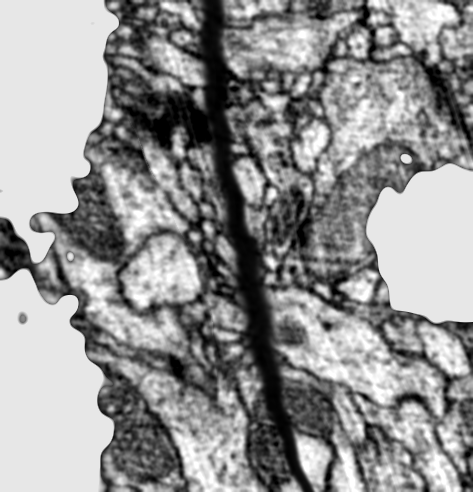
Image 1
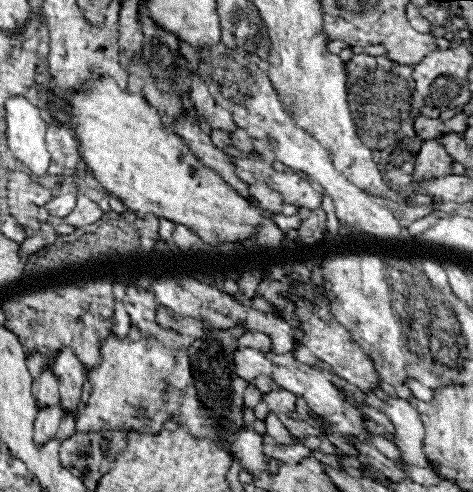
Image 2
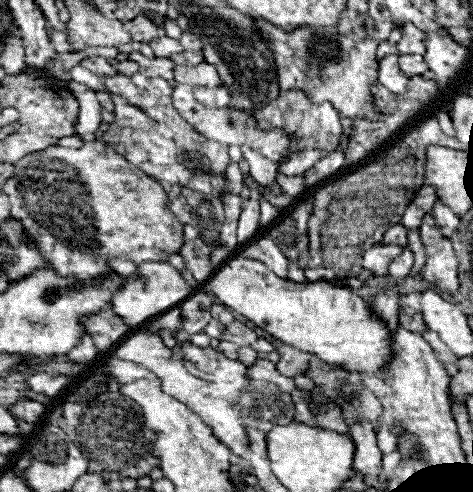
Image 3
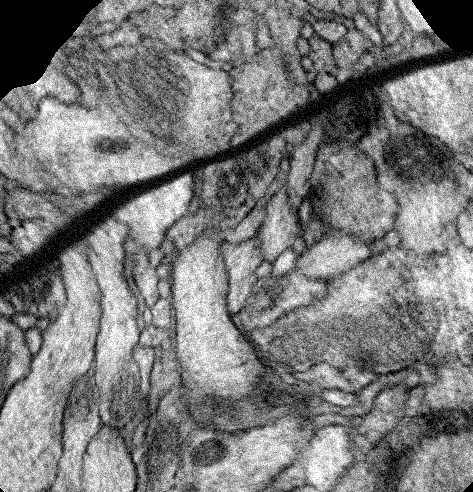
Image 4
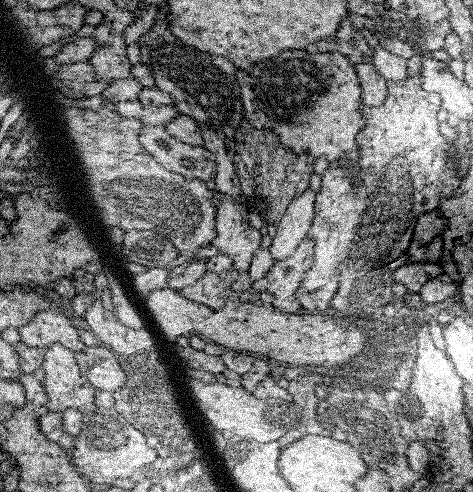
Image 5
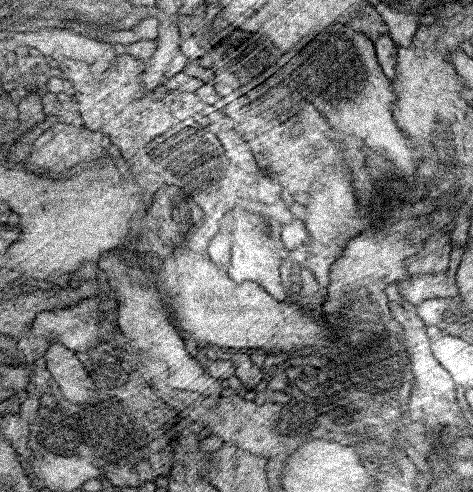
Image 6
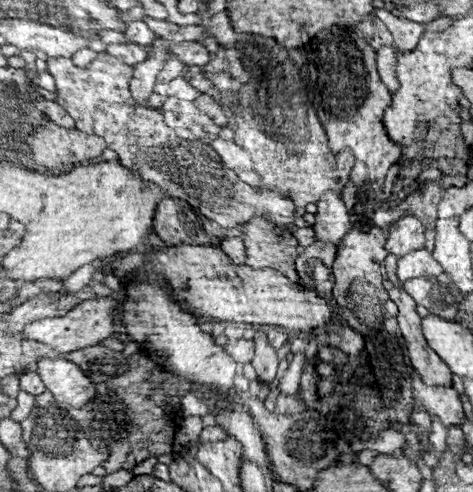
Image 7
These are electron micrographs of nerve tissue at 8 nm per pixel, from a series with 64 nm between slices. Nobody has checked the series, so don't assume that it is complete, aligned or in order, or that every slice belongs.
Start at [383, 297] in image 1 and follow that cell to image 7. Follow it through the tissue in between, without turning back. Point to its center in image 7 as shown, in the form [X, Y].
[439, 296]

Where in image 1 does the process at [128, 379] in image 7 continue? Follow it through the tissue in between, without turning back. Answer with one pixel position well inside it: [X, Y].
[140, 456]

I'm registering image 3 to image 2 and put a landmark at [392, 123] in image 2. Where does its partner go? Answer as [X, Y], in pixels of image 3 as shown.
[97, 416]

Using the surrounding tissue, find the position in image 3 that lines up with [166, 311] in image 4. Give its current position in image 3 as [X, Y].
[244, 328]

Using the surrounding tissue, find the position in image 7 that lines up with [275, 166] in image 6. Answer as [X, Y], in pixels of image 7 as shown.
[284, 185]

